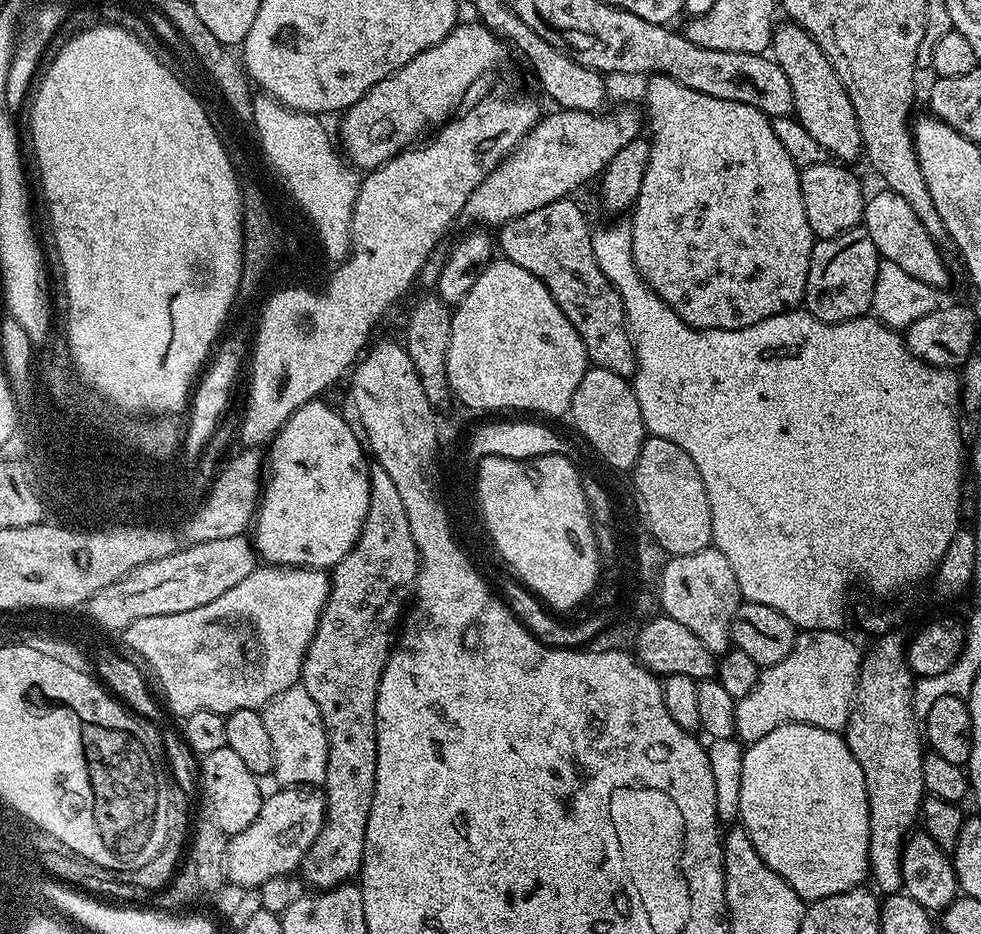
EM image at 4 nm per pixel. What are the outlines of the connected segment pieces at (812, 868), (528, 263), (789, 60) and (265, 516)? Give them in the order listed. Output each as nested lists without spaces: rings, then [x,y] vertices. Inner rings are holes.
[[[783,724],[770,730],[770,734],[766,734],[766,738],[747,745],[742,762],[742,798],[740,799],[738,820],[748,831],[750,842],[754,842],[754,850],[758,850],[762,862],[766,862],[766,866],[770,866],[770,870],[774,870],[774,874],[781,876],[805,902],[830,898],[834,894],[854,890],[869,879],[870,802],[866,794],[866,774],[862,774],[862,766],[858,766],[858,758],[854,758],[854,754],[850,754],[850,746],[844,741],[841,733],[822,730],[818,726],[809,724]]]
[[[565,198],[550,202],[550,206],[530,210],[530,214],[499,225],[499,251],[500,248],[504,251],[501,252],[503,259],[522,266],[550,290],[550,298],[558,302],[558,310],[562,310],[570,326],[578,330],[578,338],[582,338],[582,346],[595,367],[625,378],[635,377],[636,347],[628,331],[624,303],[594,258],[593,229],[588,229],[588,220],[574,201]]]
[[[791,22],[777,27],[772,33],[771,59],[786,74],[790,82],[790,94],[792,95],[792,110],[796,120],[822,146],[827,150],[829,157],[840,162],[852,162],[848,160],[861,159],[863,140],[859,133],[858,119],[854,114],[854,106],[838,78],[834,74],[834,66],[830,66],[830,58],[822,54],[822,46]]]
[[[317,398],[309,404],[302,405],[302,407],[280,427],[279,432],[272,437],[270,441],[270,447],[272,447],[272,449],[269,450],[268,456],[266,452],[266,479],[262,484],[260,507],[256,509],[256,518],[254,521],[254,533],[256,532],[254,547],[257,557],[259,557],[265,565],[331,570],[336,567],[339,560],[346,558],[346,554],[354,546],[354,542],[358,542],[360,531],[366,522],[366,514],[370,506],[370,478],[368,477],[370,464],[364,461],[364,456],[366,457],[365,445],[362,443],[357,429],[355,427],[352,429],[330,405],[323,404],[324,402],[323,399]]]

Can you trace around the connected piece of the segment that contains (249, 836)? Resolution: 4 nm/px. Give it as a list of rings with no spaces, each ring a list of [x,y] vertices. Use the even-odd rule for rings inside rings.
[[[284,786],[280,792],[267,793],[258,810],[258,818],[246,830],[228,837],[226,876],[240,890],[259,889],[266,878],[288,876],[299,869],[306,850],[314,846],[314,838],[322,830],[328,815],[325,793],[304,786]]]

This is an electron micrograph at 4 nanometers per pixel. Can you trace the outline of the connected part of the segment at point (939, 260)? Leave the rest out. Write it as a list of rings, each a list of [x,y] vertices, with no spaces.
[[[881,191],[874,193],[873,196],[871,193],[864,205],[862,224],[868,229],[870,238],[874,238],[874,246],[883,259],[902,266],[906,274],[918,278],[921,282],[926,282],[931,288],[943,290],[948,284],[949,261],[934,246],[934,242],[922,228],[922,223],[918,222],[918,217],[910,208],[909,203],[892,191]]]

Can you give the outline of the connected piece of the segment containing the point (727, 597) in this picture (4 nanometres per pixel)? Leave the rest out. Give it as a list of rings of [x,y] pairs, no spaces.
[[[714,546],[701,552],[671,557],[665,563],[658,585],[658,604],[663,615],[682,622],[708,649],[717,654],[728,651],[732,644],[732,623],[734,614],[740,608],[742,597],[738,578],[722,554]]]

